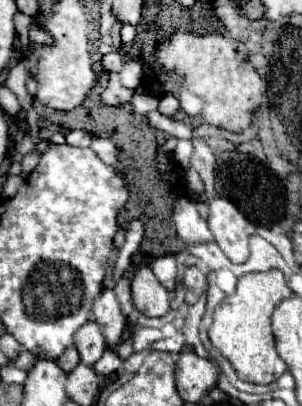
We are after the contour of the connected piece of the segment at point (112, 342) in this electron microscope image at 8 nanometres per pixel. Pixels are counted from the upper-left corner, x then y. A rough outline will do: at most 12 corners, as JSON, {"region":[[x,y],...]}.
{"region":[[114,290],[94,300],[94,316],[108,348],[122,342],[126,320]]}

